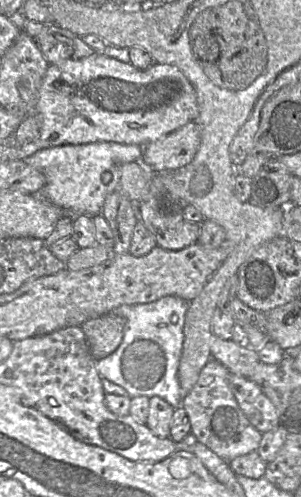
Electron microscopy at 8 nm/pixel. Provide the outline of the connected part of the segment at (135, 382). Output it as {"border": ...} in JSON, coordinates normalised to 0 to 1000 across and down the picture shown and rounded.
{"border":[[[555,596],[515,608],[452,614],[405,614],[369,630],[419,644],[409,678],[392,700],[349,720],[316,726],[316,740],[336,761],[412,781],[432,801],[455,797],[535,799],[578,821],[598,819],[611,801],[591,765],[591,738],[611,688],[611,650],[631,608]]]}

